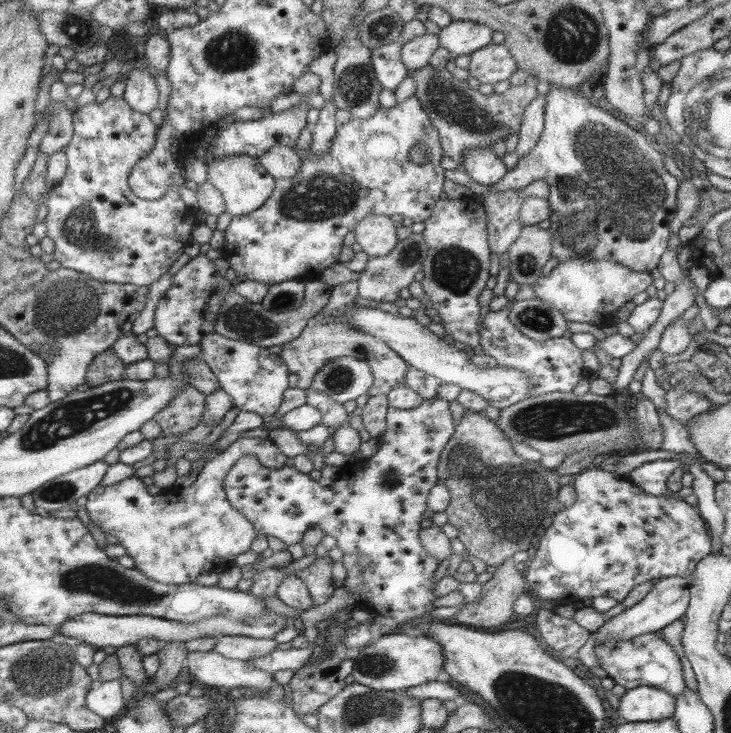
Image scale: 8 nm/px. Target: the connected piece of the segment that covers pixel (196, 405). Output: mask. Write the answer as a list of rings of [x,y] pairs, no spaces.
[[[191,385],[183,387],[182,391],[152,416],[163,435],[184,433],[200,422],[200,414],[205,408],[203,394]]]

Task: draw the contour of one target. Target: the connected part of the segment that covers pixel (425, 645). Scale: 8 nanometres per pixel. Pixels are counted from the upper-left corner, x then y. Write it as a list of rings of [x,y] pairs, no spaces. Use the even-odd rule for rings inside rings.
[[[404,632],[387,634],[359,650],[352,661],[350,675],[355,683],[373,690],[404,690],[410,686],[433,682],[444,677],[443,655],[439,643],[417,632],[414,635],[406,635]]]

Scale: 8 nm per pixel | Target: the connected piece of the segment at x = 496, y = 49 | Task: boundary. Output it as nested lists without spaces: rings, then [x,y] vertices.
[[[489,43],[470,54],[467,70],[477,82],[493,85],[500,80],[507,80],[517,67],[504,43]]]

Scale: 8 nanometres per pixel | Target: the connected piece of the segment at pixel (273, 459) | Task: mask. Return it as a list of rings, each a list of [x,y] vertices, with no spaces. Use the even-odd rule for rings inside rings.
[[[269,436],[265,439],[237,437],[234,442],[204,462],[194,483],[181,491],[174,489],[157,495],[147,493],[141,479],[133,476],[134,468],[131,465],[117,461],[115,464],[108,465],[101,484],[86,494],[85,510],[89,520],[96,524],[107,538],[123,546],[126,554],[132,558],[134,567],[140,570],[143,576],[163,584],[195,583],[195,578],[202,571],[212,570],[215,564],[229,564],[237,554],[250,550],[250,544],[256,537],[251,523],[229,504],[222,487],[223,479],[232,468],[232,464],[246,454],[252,454],[265,468],[269,469],[283,468],[288,458],[279,452]]]

